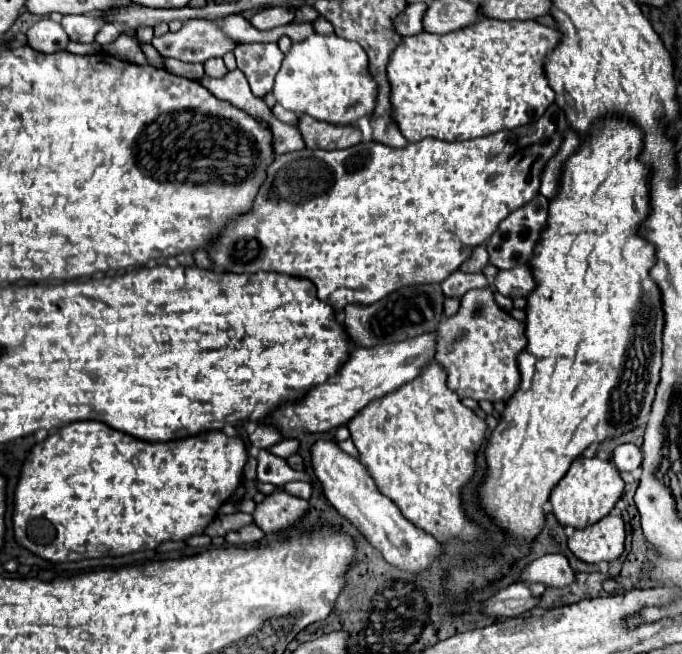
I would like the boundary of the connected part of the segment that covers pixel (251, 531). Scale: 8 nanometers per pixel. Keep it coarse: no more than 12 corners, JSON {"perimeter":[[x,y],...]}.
{"perimeter":[[256,525],[226,535],[230,545],[258,543],[264,539]]}

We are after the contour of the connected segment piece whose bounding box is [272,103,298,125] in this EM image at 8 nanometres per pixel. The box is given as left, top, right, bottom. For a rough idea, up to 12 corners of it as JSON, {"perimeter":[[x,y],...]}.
{"perimeter":[[280,103],[272,107],[272,115],[284,123],[298,121],[298,115],[280,107]]}

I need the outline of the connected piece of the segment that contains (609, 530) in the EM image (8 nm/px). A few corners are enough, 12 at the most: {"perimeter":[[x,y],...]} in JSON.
{"perimeter":[[624,519],[576,529],[568,547],[584,563],[622,555]]}

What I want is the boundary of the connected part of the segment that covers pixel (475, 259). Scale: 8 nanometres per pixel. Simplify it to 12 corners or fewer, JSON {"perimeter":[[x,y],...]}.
{"perimeter":[[486,247],[462,263],[460,271],[480,273],[488,265]]}

